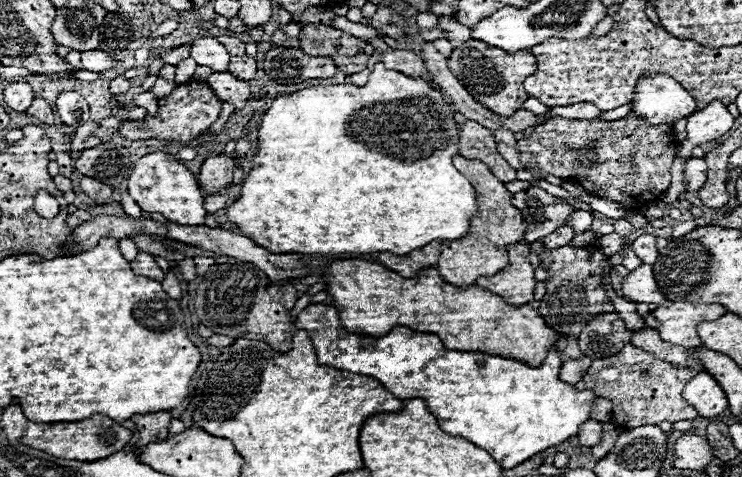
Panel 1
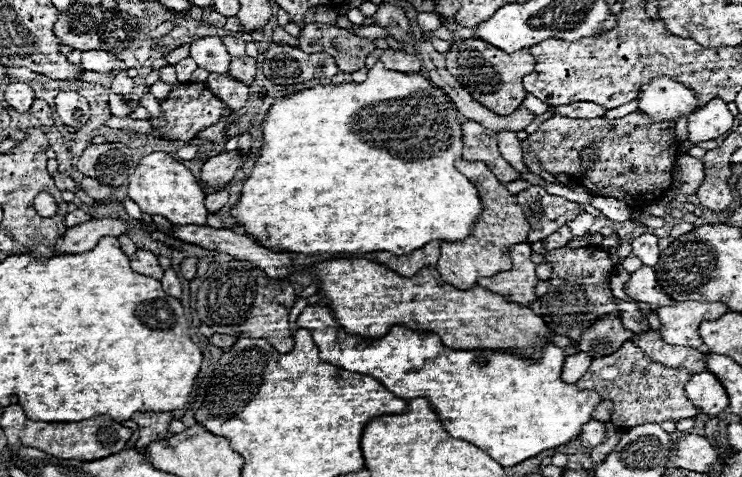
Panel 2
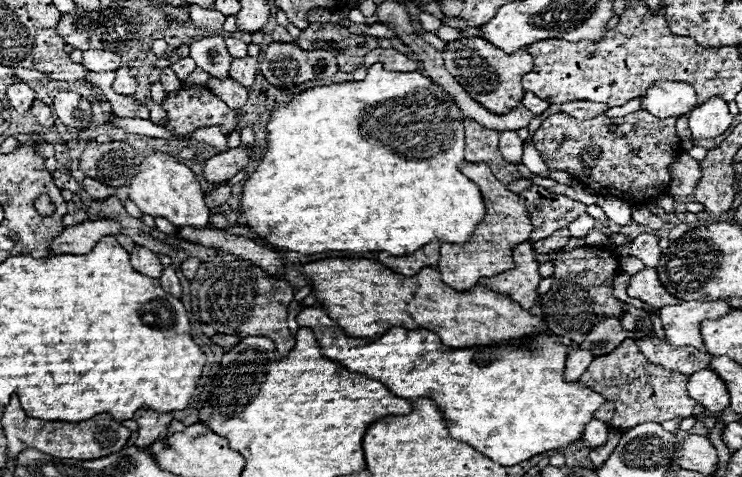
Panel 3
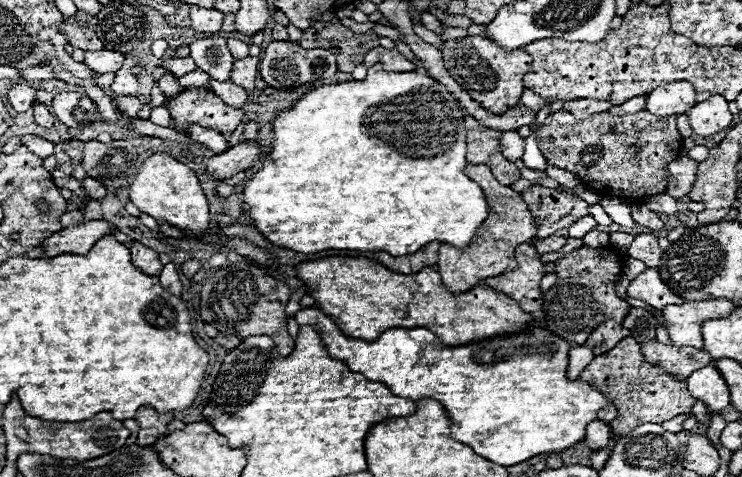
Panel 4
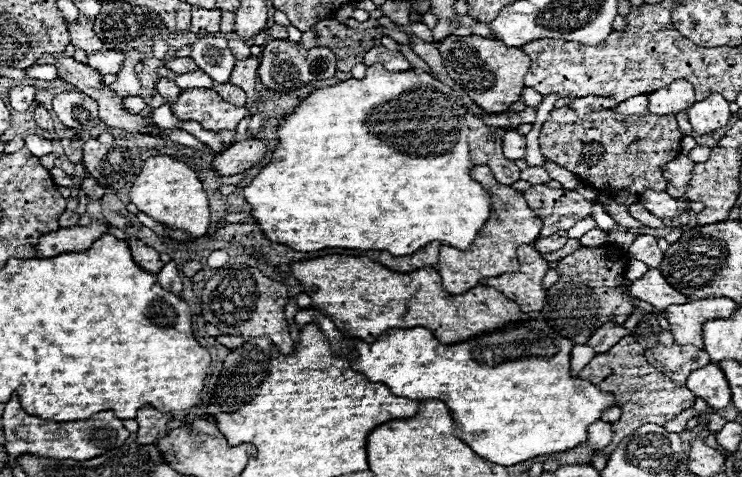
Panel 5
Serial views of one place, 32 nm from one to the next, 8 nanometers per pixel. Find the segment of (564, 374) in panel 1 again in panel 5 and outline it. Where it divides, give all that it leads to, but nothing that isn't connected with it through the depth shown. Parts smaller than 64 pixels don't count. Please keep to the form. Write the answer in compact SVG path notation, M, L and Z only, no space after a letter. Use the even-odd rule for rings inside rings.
M576 344L574 348L572 348L572 374L576 376L592 358L594 358L596 354L594 354L594 348L590 348L588 344L584 344L584 346L580 346L580 344Z

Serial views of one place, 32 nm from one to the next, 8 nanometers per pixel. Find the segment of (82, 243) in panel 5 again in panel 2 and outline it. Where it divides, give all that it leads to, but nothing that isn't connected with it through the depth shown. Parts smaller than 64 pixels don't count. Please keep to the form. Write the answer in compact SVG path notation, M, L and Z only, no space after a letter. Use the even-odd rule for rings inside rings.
M94 218L88 222L82 222L78 226L72 226L64 232L62 238L58 238L54 244L54 250L58 254L84 254L92 250L100 238L104 236L122 236L126 234L128 224L116 218Z

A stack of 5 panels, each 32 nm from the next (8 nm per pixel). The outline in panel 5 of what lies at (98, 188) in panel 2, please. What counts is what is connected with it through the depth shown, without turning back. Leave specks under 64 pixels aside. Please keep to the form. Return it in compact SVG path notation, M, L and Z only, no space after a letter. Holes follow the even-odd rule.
M82 178L80 190L88 200L100 200L104 196L104 188L94 180L94 178Z

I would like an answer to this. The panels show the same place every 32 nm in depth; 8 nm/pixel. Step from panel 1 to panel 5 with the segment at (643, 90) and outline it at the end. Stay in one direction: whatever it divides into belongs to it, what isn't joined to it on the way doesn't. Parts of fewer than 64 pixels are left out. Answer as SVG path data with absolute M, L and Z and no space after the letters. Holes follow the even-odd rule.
M678 78L672 84L656 90L656 92L650 92L648 102L650 102L652 114L660 114L660 116L676 114L694 104L694 88L684 78Z

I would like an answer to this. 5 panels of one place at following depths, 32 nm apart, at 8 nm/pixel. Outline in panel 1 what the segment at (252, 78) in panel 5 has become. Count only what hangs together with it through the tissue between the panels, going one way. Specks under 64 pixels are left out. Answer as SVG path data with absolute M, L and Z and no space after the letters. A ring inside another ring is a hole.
M232 56L230 60L230 66L228 66L228 72L240 80L246 80L250 82L254 76L256 76L256 60L250 58L250 56Z

